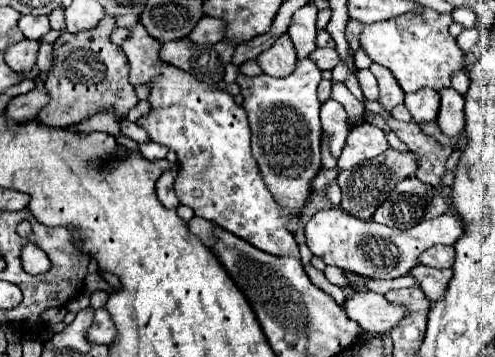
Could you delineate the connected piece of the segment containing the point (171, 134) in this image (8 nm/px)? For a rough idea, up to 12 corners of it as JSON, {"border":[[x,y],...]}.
{"border":[[121,48],[153,84],[139,120],[177,154],[179,202],[267,254],[299,258],[251,156],[245,110]]}

